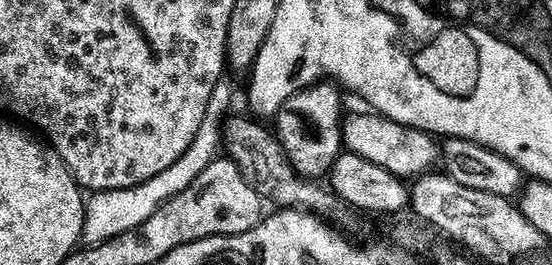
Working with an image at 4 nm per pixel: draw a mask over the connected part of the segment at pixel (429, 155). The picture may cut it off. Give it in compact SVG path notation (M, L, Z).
M366 114L348 116L342 124L342 144L348 152L383 167L402 181L418 179L434 170L433 165L439 161L439 145L430 134L387 120L381 114Z

